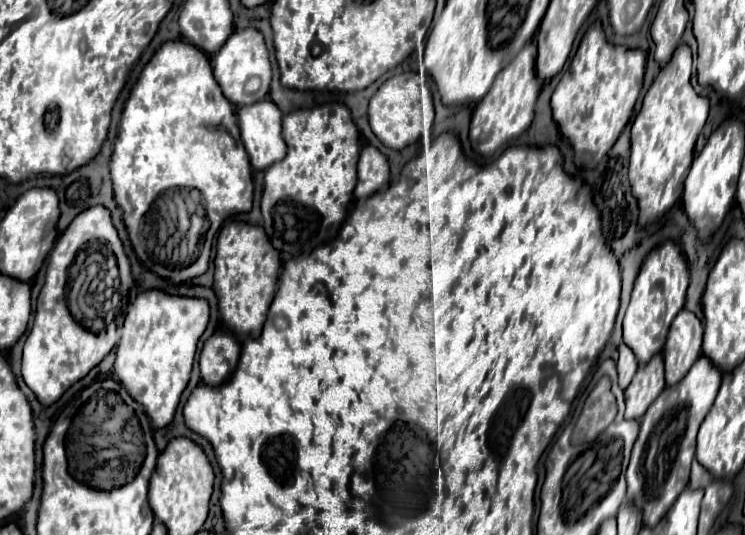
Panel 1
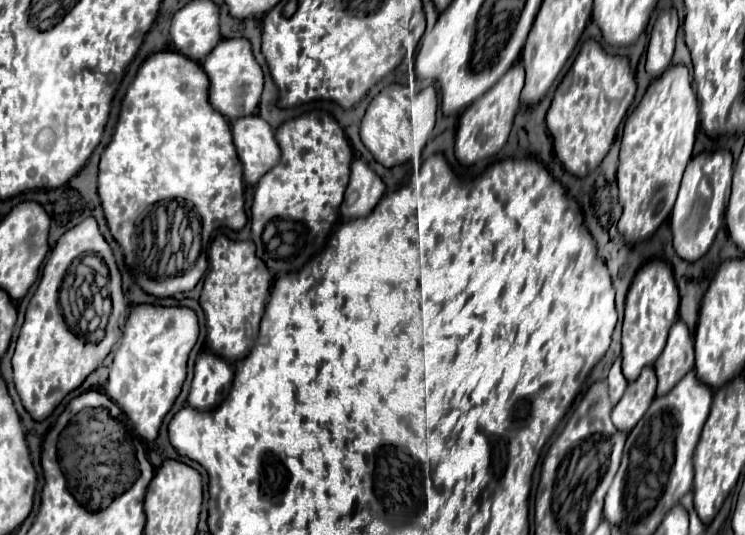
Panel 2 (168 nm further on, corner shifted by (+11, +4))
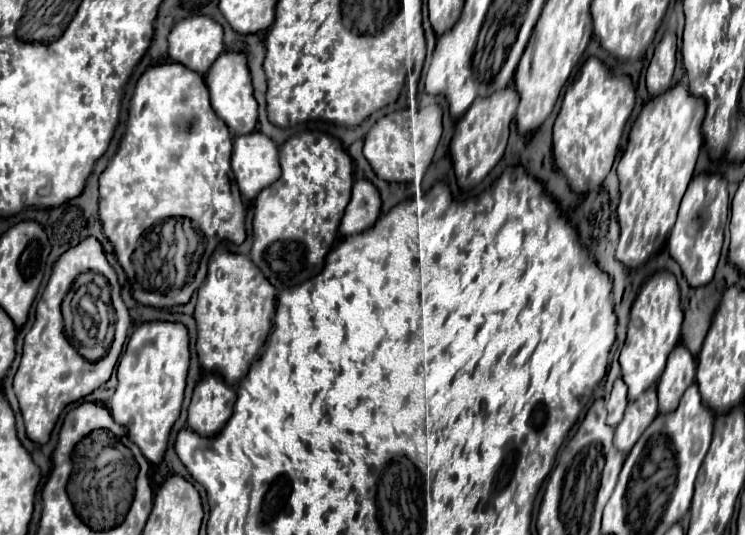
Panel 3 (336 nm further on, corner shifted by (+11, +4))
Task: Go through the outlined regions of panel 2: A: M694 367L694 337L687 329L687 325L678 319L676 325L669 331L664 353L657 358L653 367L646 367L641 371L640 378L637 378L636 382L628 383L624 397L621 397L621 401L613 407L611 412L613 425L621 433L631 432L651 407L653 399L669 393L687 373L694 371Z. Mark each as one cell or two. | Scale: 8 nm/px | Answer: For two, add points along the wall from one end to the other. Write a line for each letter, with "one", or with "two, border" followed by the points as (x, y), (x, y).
A: two, border (653, 367), (657, 378), (656, 396)

